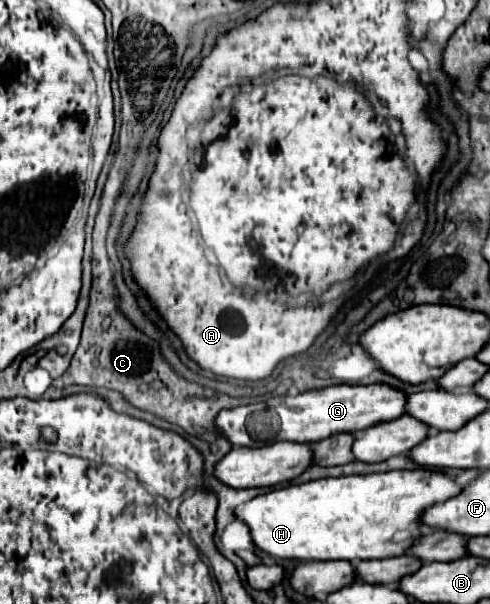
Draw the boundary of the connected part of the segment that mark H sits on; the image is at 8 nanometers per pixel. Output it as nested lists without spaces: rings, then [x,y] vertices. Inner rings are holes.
[[[429,469],[327,477],[259,495],[237,507],[235,517],[249,527],[253,543],[271,557],[303,561],[385,559],[403,555],[415,543],[419,515],[427,507],[459,491],[455,481]]]

